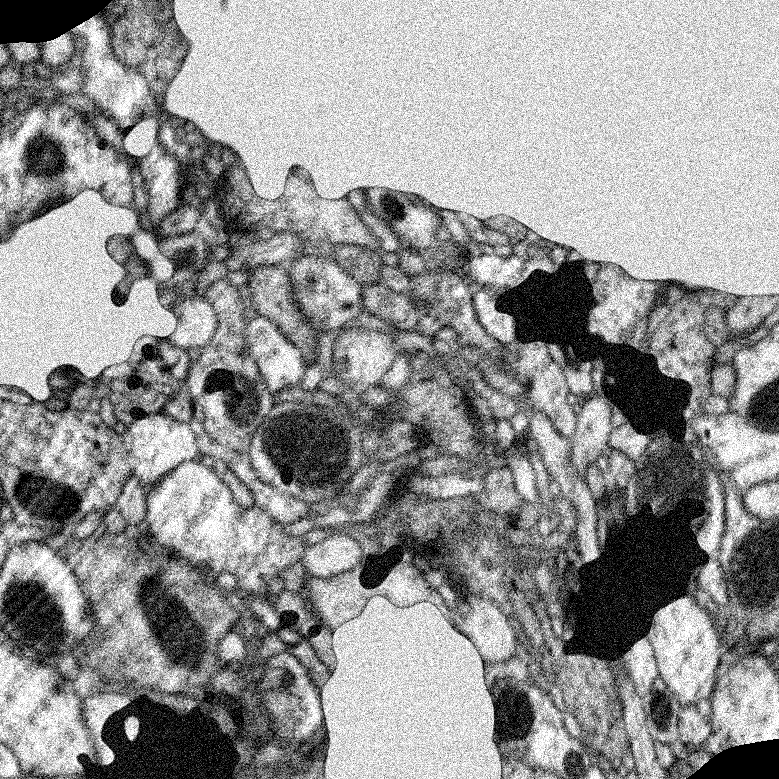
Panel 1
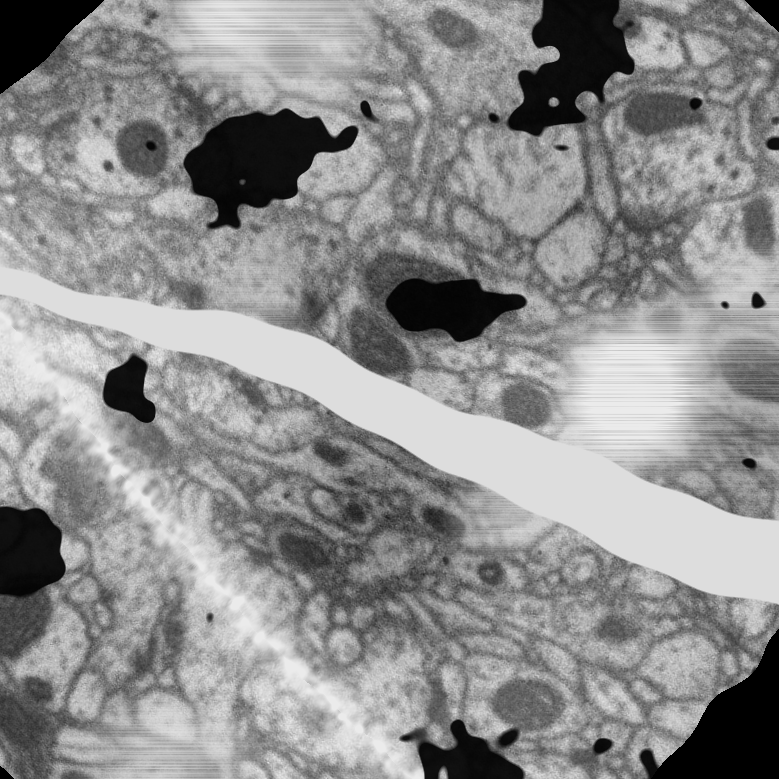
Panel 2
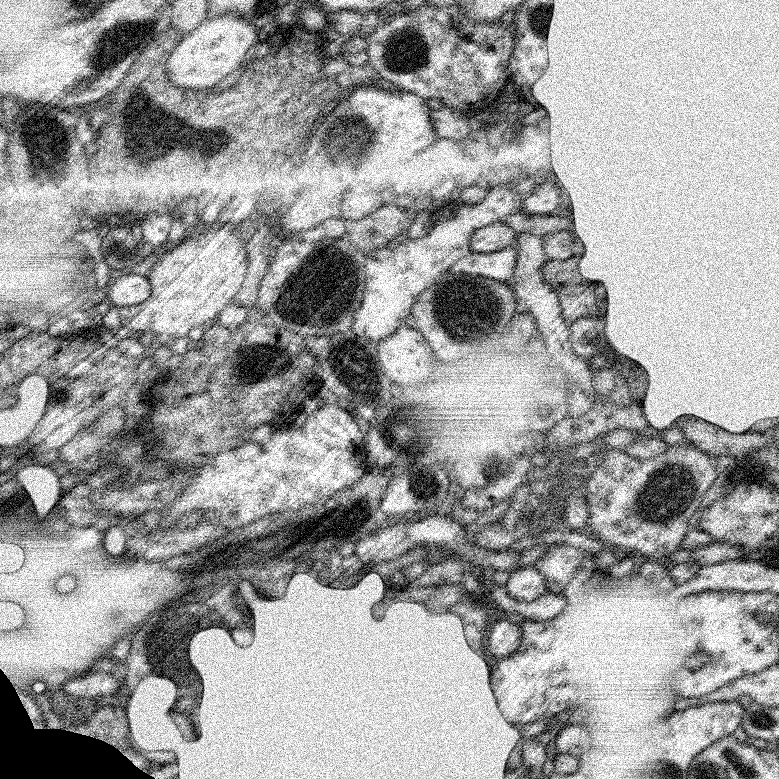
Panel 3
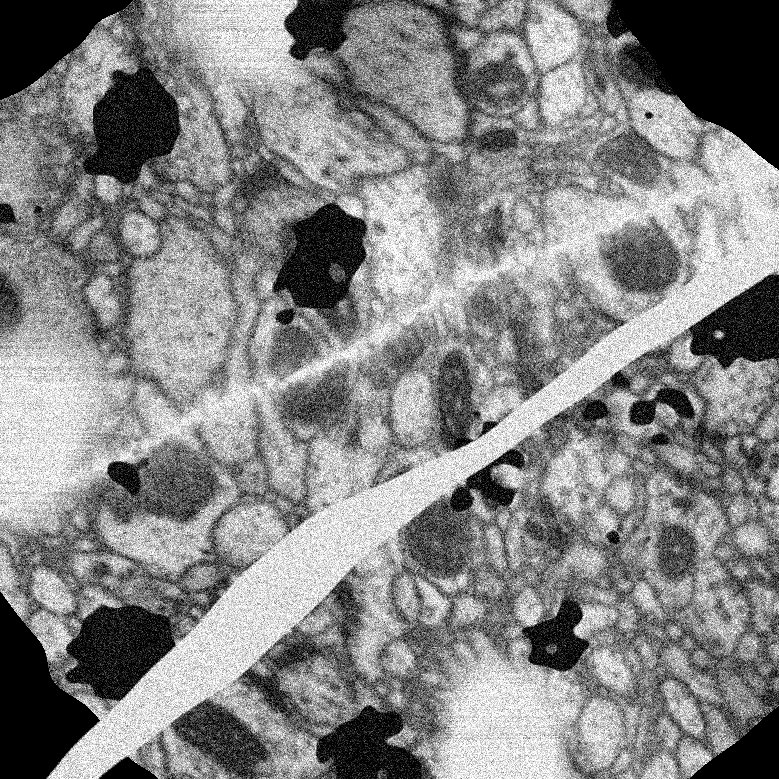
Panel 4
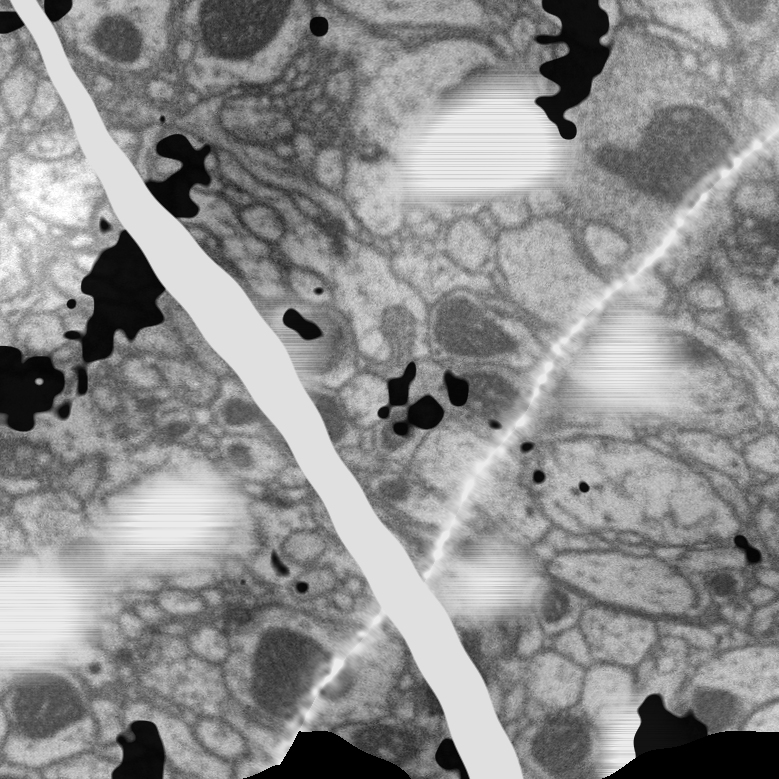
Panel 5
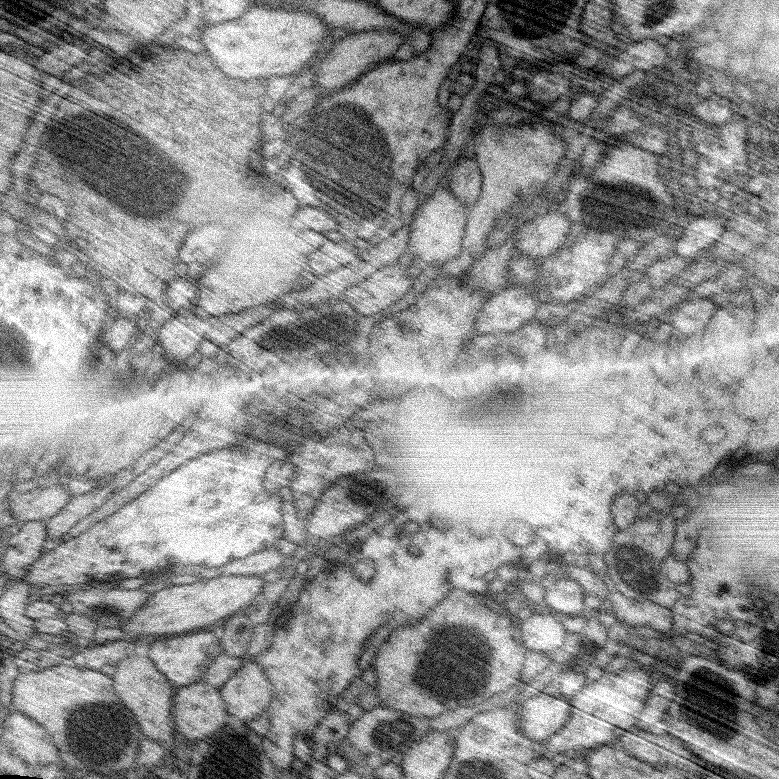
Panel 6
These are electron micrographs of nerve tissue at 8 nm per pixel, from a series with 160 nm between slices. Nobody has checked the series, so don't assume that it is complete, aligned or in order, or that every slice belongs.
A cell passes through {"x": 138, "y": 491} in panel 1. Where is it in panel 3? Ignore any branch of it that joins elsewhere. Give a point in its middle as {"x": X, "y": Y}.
{"x": 450, "y": 124}

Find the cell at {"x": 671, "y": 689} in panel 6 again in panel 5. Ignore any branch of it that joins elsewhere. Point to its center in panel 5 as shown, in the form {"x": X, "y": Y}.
{"x": 106, "y": 711}

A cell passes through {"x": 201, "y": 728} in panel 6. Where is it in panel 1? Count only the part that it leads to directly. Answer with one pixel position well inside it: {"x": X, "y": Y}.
{"x": 768, "y": 499}

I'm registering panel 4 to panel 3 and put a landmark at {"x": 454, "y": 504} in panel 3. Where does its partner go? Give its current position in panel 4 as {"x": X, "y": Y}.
{"x": 514, "y": 347}

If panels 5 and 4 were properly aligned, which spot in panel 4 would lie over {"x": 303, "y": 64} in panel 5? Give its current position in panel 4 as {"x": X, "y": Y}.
{"x": 188, "y": 623}

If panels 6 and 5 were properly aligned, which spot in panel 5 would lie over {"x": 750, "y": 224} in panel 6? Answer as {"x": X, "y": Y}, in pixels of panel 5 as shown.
{"x": 28, "y": 252}

